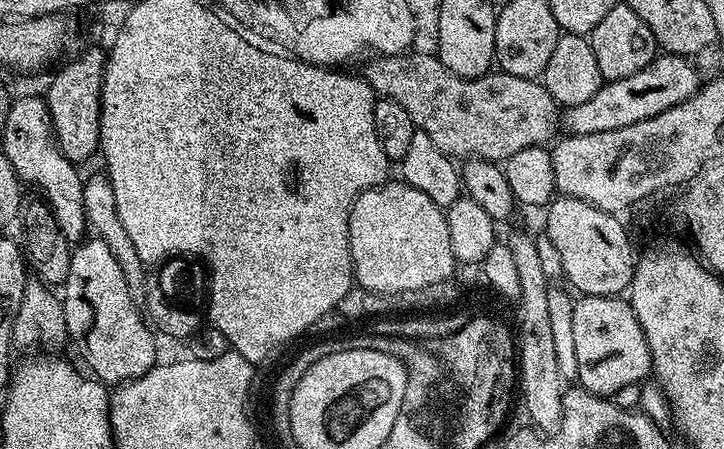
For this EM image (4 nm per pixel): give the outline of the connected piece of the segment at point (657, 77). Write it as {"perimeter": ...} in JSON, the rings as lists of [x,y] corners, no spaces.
{"perimeter":[[[660,54],[645,68],[638,70],[638,74],[630,74],[630,78],[601,83],[598,94],[594,94],[590,102],[569,104],[563,109],[563,131],[569,136],[581,136],[602,134],[606,130],[622,130],[622,126],[646,122],[646,118],[654,118],[662,114],[662,110],[670,110],[670,106],[686,102],[686,98],[693,96],[702,86],[702,79],[692,62],[682,56]]]}

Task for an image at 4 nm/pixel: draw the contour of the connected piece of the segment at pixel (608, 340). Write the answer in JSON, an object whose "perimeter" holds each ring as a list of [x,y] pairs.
{"perimeter":[[[580,296],[574,303],[574,350],[578,353],[579,387],[595,396],[615,397],[615,392],[649,379],[652,355],[646,334],[631,303],[620,296]]]}

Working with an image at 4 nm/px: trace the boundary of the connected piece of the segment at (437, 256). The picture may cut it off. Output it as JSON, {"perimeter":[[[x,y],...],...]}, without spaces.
{"perimeter":[[[392,183],[368,188],[352,204],[348,241],[355,283],[375,292],[405,292],[453,279],[458,262],[450,248],[445,209],[430,202],[414,186]]]}

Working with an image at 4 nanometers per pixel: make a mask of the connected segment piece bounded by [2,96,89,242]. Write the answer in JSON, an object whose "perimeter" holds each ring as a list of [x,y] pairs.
{"perimeter":[[[36,96],[15,97],[6,114],[6,130],[2,133],[2,140],[2,151],[6,158],[10,158],[10,166],[14,166],[25,185],[37,184],[40,187],[39,195],[52,209],[64,237],[70,242],[83,241],[89,231],[86,206],[82,206],[84,180],[76,173],[79,172],[77,165],[62,155],[55,142],[47,103]]]}

